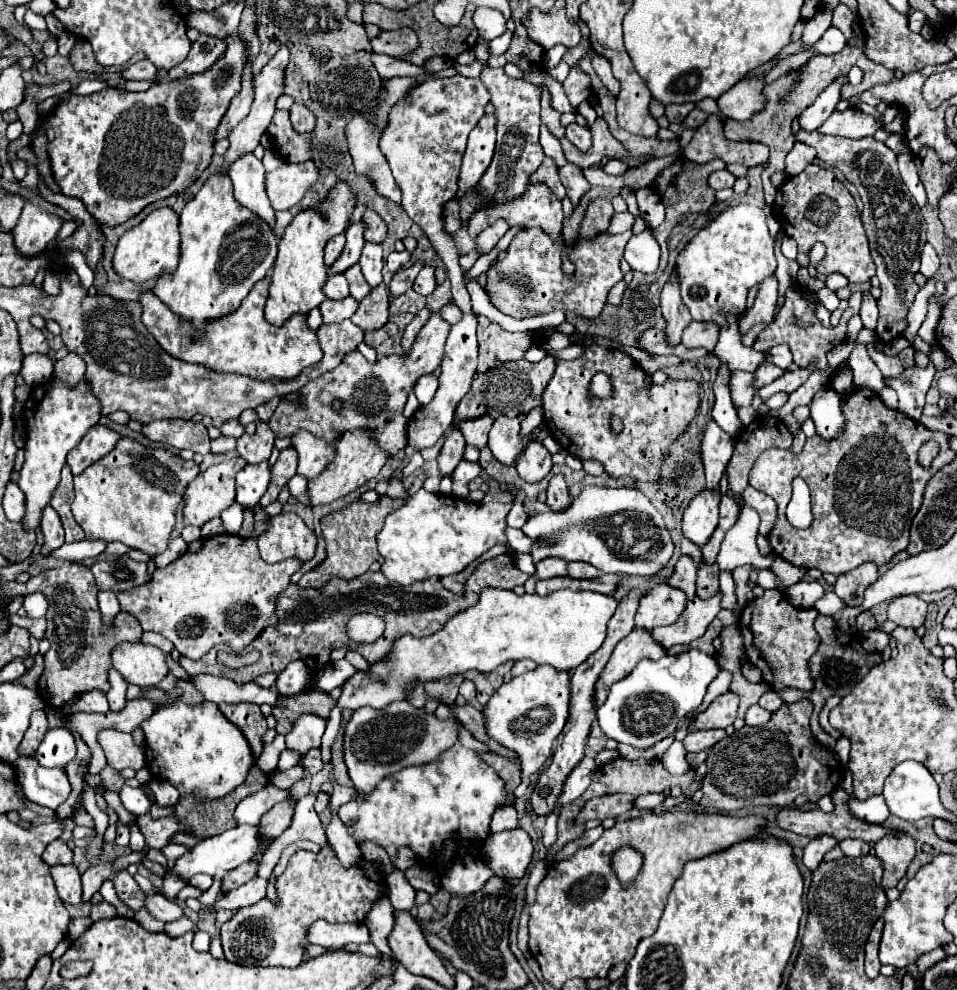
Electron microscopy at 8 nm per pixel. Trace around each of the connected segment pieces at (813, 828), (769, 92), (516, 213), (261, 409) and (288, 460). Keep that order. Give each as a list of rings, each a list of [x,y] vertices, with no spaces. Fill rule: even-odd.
[[[836,788],[834,792],[830,792],[830,798],[834,802],[834,810],[830,814],[824,814],[822,810],[798,810],[798,808],[784,808],[780,810],[778,814],[778,826],[784,828],[784,830],[790,830],[790,832],[796,832],[800,836],[808,836],[808,838],[818,838],[818,836],[832,836],[836,838],[838,842],[846,840],[846,838],[860,838],[864,842],[876,842],[888,834],[896,834],[896,832],[904,832],[904,830],[892,830],[892,828],[886,828],[886,826],[880,826],[880,824],[870,824],[870,822],[864,822],[856,816],[852,816],[852,812],[848,810],[848,796],[842,788]]]
[[[844,48],[844,52],[838,52],[838,54],[832,54],[832,56],[814,56],[806,68],[802,68],[802,72],[788,72],[784,74],[782,78],[778,78],[776,82],[772,82],[764,92],[768,96],[768,102],[766,102],[766,110],[756,114],[754,120],[746,120],[746,122],[734,122],[734,120],[724,120],[724,134],[728,140],[760,140],[762,144],[766,144],[770,148],[770,160],[768,160],[768,168],[762,172],[762,186],[764,186],[764,200],[766,204],[774,204],[774,196],[776,196],[776,188],[772,188],[770,184],[770,176],[778,170],[784,170],[784,158],[786,154],[792,150],[792,144],[794,144],[794,136],[790,132],[790,126],[792,126],[792,120],[794,116],[798,116],[806,106],[810,106],[818,94],[828,88],[838,76],[842,74],[848,74],[852,66],[858,66],[862,72],[864,72],[864,78],[858,86],[850,86],[848,82],[842,84],[842,98],[848,100],[868,88],[872,88],[874,84],[880,84],[880,82],[888,82],[892,80],[894,72],[890,72],[888,68],[872,62],[866,58],[864,52],[854,52],[852,48]]]
[[[530,184],[528,190],[524,192],[524,196],[520,196],[518,200],[514,202],[508,202],[508,204],[498,204],[498,206],[488,206],[488,208],[482,208],[478,212],[474,212],[472,220],[470,220],[470,226],[468,226],[468,232],[470,232],[470,238],[476,238],[482,230],[486,230],[488,226],[492,226],[496,220],[504,218],[508,222],[510,228],[514,226],[520,226],[520,228],[532,228],[532,226],[538,226],[542,228],[552,240],[554,244],[562,244],[562,222],[564,222],[564,214],[562,214],[562,204],[560,200],[544,186],[544,184]]]
[[[268,400],[266,404],[260,404],[260,406],[256,408],[258,418],[260,418],[260,420],[264,420],[264,422],[268,422],[268,420],[270,420],[270,416],[272,416],[272,412],[276,410],[278,402],[280,402],[280,400]]]
[[[286,448],[286,450],[280,452],[276,464],[272,466],[272,476],[270,476],[268,490],[266,490],[266,494],[262,496],[262,500],[260,500],[262,506],[268,506],[268,504],[272,504],[272,502],[278,498],[280,490],[282,490],[282,488],[288,484],[288,480],[296,474],[296,464],[298,464],[298,456],[296,456],[294,448]]]

